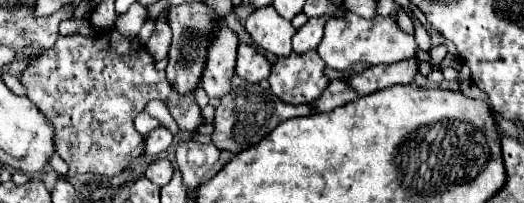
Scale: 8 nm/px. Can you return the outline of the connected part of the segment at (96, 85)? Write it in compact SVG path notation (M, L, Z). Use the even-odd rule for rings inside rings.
M115 27L103 29L93 35L73 33L69 37L59 37L57 43L49 51L45 51L45 55L41 55L41 59L35 59L27 65L19 81L27 89L27 97L55 125L55 147L59 157L69 165L69 177L81 173L115 177L127 165L131 165L145 149L145 139L133 127L133 119L153 99L159 99L167 105L181 131L195 131L199 125L205 123L201 107L197 105L193 93L177 93L177 89L173 89L173 85L167 81L165 71L155 69L155 59L143 47L143 43L137 37L119 33Z

